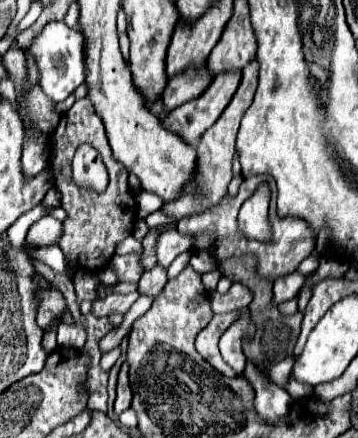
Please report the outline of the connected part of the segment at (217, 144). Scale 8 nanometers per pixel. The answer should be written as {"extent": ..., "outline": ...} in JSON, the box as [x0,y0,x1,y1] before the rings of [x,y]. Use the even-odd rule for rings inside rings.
{"extent":[162,60,258,220],"outline":[[[252,60],[244,70],[242,70],[242,80],[240,86],[234,94],[234,98],[230,100],[230,104],[226,106],[226,110],[222,112],[222,116],[214,122],[212,128],[208,128],[200,142],[198,142],[198,158],[196,158],[196,170],[192,174],[192,180],[186,182],[186,186],[182,186],[182,192],[178,194],[176,200],[164,202],[162,204],[162,212],[174,220],[182,220],[182,218],[190,218],[194,214],[202,214],[206,210],[212,210],[214,206],[218,206],[218,202],[222,202],[222,198],[228,192],[228,184],[232,180],[232,158],[234,158],[234,142],[236,142],[236,132],[242,120],[242,114],[248,110],[254,92],[256,92],[256,84],[258,84],[258,62]]]}

